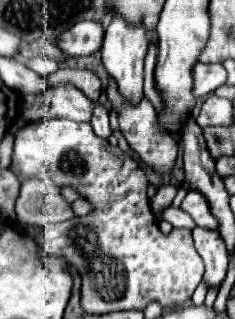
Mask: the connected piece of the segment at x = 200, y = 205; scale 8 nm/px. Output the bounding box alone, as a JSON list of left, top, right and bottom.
[181,192,217,230]

